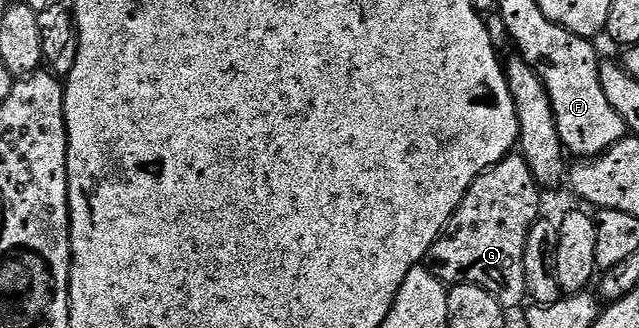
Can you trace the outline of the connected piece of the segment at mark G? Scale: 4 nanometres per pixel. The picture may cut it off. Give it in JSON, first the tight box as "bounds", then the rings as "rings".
{"bounds":[428,151,541,311],"rings":[[[514,151],[493,165],[485,173],[480,173],[469,189],[469,194],[459,203],[452,219],[445,224],[445,231],[429,249],[428,268],[446,286],[474,285],[483,287],[497,300],[502,309],[512,311],[527,301],[527,283],[524,277],[524,248],[527,247],[528,233],[538,221],[541,212],[541,197],[537,180],[531,175],[529,164],[520,152]]]}

